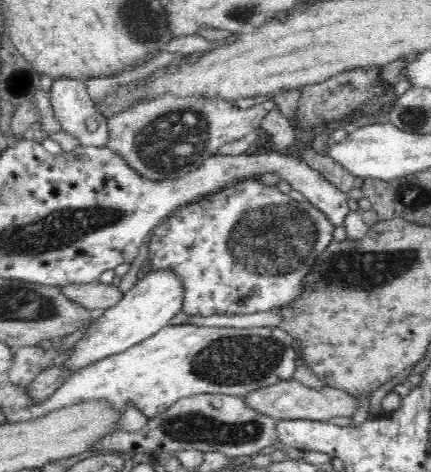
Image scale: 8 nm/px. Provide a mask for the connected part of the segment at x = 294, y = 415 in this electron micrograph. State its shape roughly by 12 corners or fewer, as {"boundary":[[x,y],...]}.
{"boundary":[[295,379],[242,397],[276,420],[352,418],[361,400]]}

